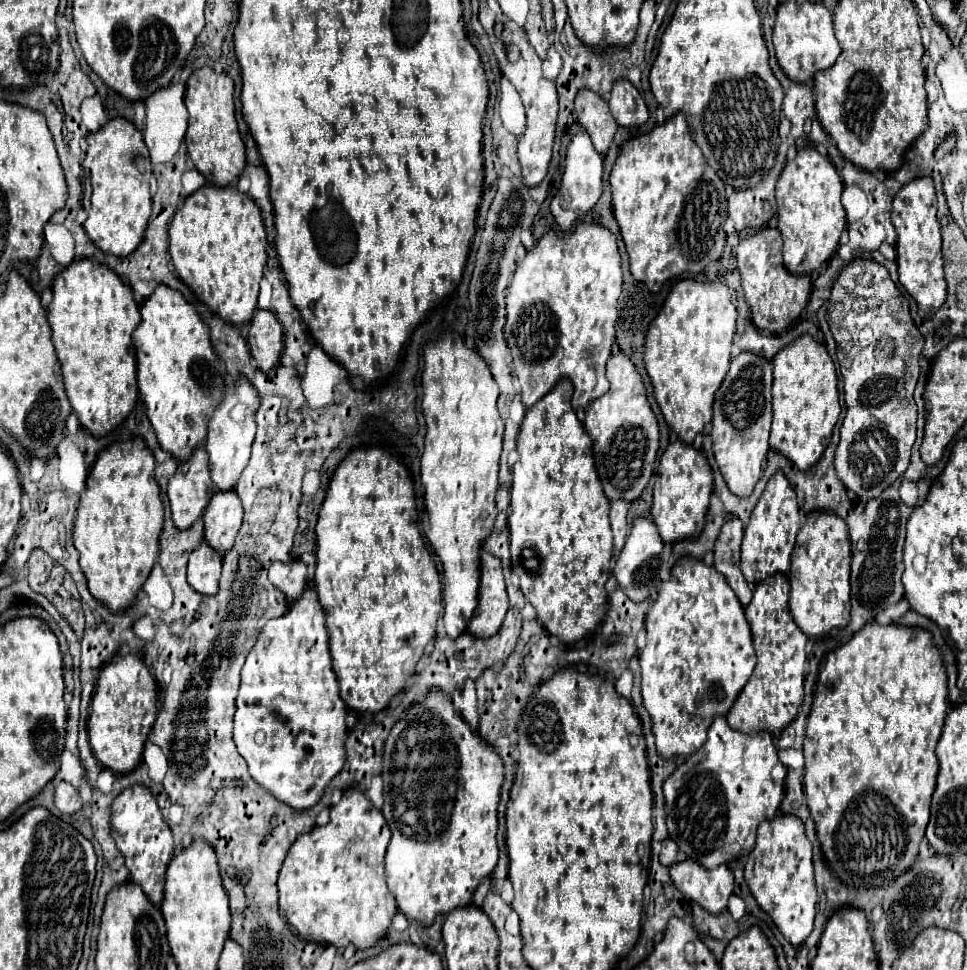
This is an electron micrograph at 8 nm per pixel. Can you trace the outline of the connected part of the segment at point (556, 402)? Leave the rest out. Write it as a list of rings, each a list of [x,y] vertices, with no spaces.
[[[562,378],[542,400],[526,410],[518,434],[518,460],[512,466],[512,514],[508,516],[512,570],[520,578],[524,596],[536,608],[538,620],[564,644],[582,640],[600,624],[606,606],[604,582],[608,580],[610,558],[614,552],[608,498],[602,490],[602,482],[594,466],[592,442],[578,422],[576,412],[572,410],[572,392],[574,388],[568,378]]]

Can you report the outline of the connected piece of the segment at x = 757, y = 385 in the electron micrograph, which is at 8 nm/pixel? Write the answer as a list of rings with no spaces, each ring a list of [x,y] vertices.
[[[740,352],[730,360],[730,370],[720,384],[714,404],[712,404],[712,448],[718,468],[732,490],[732,494],[750,496],[756,482],[762,474],[762,464],[770,450],[768,446],[768,432],[772,420],[772,406],[770,406],[770,392],[772,392],[772,366],[770,362],[752,352]]]

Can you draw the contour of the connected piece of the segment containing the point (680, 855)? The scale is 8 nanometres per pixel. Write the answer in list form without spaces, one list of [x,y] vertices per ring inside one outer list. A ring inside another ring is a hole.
[[[670,838],[662,840],[662,850],[660,850],[660,864],[670,866],[674,862],[682,862],[686,858],[686,854],[678,848],[678,844]]]

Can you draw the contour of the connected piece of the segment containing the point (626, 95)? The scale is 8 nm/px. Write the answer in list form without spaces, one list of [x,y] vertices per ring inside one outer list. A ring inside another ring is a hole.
[[[616,80],[610,90],[610,110],[620,126],[640,126],[648,120],[642,94],[628,80]]]

